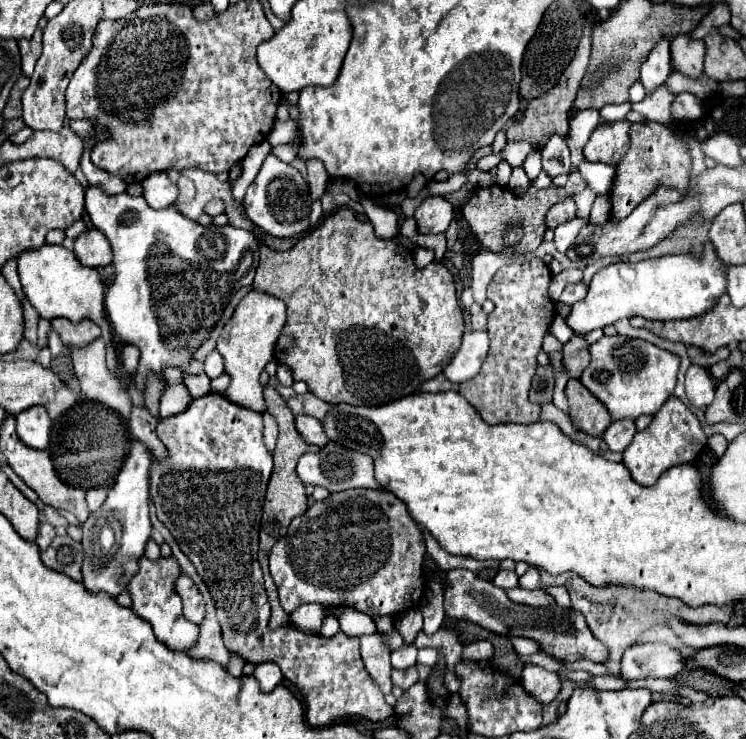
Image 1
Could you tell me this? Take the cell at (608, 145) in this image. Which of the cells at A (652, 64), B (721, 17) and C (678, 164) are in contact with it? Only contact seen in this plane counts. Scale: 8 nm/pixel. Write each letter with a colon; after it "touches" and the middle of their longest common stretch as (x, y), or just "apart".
A: apart
B: apart
C: touches (628, 148)

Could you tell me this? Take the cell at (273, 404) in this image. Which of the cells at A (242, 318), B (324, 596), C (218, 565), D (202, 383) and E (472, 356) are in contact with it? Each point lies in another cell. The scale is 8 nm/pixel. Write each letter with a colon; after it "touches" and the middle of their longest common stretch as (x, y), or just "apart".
A: touches (263, 399)
B: touches (283, 536)
C: touches (262, 514)
D: apart
E: apart

